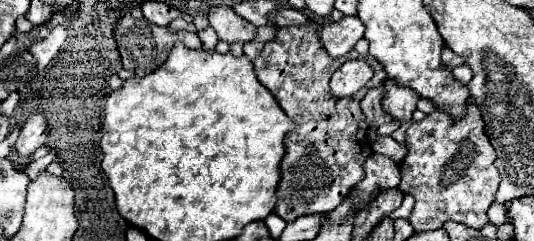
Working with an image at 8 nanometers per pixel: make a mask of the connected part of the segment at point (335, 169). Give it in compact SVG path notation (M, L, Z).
M320 20L304 26L278 28L274 40L266 42L264 50L254 60L254 72L258 80L272 90L282 110L292 118L296 130L286 136L286 156L282 160L282 180L278 188L278 202L274 212L286 222L294 222L306 214L332 212L350 190L364 178L364 162L372 154L368 140L368 124L360 112L360 100L368 88L374 88L386 80L386 72L380 62L370 54L364 56L374 68L374 76L354 94L354 98L336 98L330 92L330 76L352 58L362 58L358 52L348 52L340 58L332 58L320 42Z

